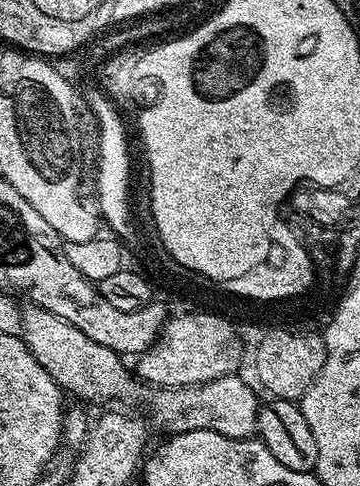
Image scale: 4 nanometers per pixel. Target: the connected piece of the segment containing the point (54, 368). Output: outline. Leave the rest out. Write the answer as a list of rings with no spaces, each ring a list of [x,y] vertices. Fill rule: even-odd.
[[[35,306],[23,309],[22,339],[42,370],[46,370],[50,378],[54,378],[58,387],[65,393],[73,392],[80,400],[104,404],[100,406],[111,405],[108,404],[111,400],[117,400],[120,403],[117,405],[128,406],[124,404],[136,404],[144,399],[144,404],[152,415],[151,423],[156,423],[164,434],[214,430],[235,440],[247,440],[257,435],[256,423],[262,404],[261,401],[256,401],[257,389],[243,375],[214,378],[205,384],[191,384],[185,388],[151,388],[137,379],[129,365],[128,368],[124,365],[127,363],[120,353],[100,346],[98,342],[94,342],[94,338],[82,334],[78,326],[70,326],[70,322],[58,318],[58,314],[50,314],[50,310]]]

